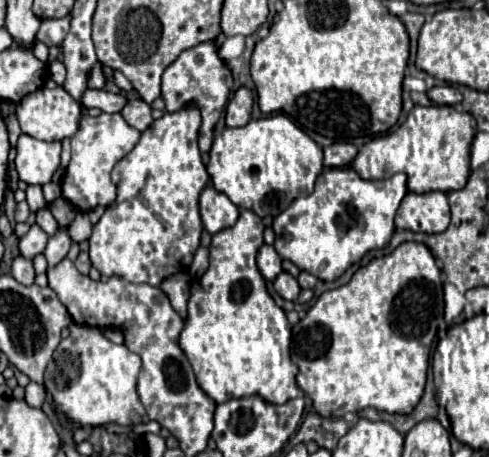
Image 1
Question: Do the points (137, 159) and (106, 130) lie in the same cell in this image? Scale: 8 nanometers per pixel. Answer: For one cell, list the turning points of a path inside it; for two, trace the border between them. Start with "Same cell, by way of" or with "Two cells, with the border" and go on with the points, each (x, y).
Two cells, with the border (106, 207), (116, 199), (116, 185), (111, 179), (112, 170), (126, 154), (129, 154), (134, 149), (138, 140), (140, 140), (141, 133)

